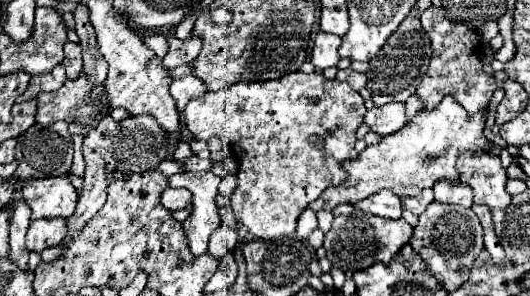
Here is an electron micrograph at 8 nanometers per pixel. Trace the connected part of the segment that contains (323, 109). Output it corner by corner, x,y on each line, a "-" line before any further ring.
301,71
285,75
273,81
239,81
221,91
207,91
199,99
191,99
185,107
187,129
195,139
219,137
221,143
239,159
241,173
237,175
237,189
231,197
235,219
245,225
253,237
293,237
299,215
317,201
319,195
333,185
341,185
349,179
343,169
343,161
357,159
355,131
363,123
367,113
363,97
347,83
337,79
329,81
319,73
305,75

